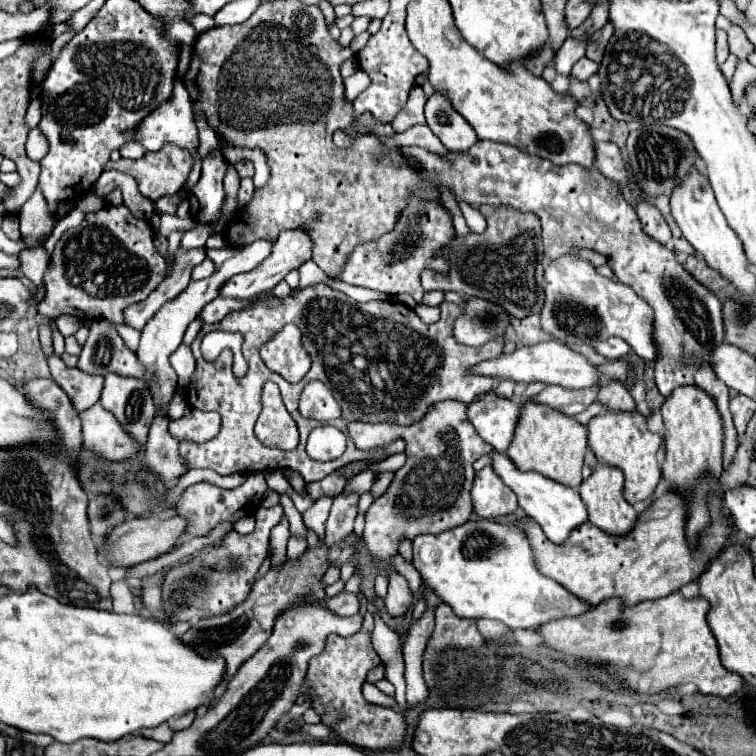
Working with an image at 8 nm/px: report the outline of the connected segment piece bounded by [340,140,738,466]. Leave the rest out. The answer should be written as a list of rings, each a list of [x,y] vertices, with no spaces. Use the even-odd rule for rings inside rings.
[[[480,140],[466,152],[448,152],[446,158],[416,146],[400,148],[400,156],[408,168],[420,170],[420,188],[410,194],[408,206],[388,234],[352,250],[340,272],[344,282],[392,296],[408,292],[416,302],[422,302],[422,270],[430,268],[448,274],[450,262],[444,256],[444,250],[450,246],[452,238],[456,238],[452,212],[442,202],[440,186],[446,186],[456,202],[468,202],[472,208],[492,204],[510,206],[524,214],[532,212],[542,222],[544,254],[548,260],[568,254],[572,246],[594,250],[606,256],[608,266],[622,284],[632,286],[632,290],[652,306],[654,338],[660,346],[660,358],[654,366],[656,386],[662,396],[668,396],[674,388],[690,384],[706,390],[714,398],[724,420],[724,466],[728,466],[738,446],[728,410],[730,390],[712,374],[708,362],[702,362],[700,366],[678,364],[678,358],[688,354],[706,358],[712,352],[712,346],[722,344],[724,326],[720,300],[676,260],[672,250],[644,234],[634,208],[626,202],[614,182],[604,178],[598,170],[586,170],[576,164],[554,166],[544,158],[524,154],[516,146],[490,140]],[[468,186],[480,186],[480,192],[472,192]]]

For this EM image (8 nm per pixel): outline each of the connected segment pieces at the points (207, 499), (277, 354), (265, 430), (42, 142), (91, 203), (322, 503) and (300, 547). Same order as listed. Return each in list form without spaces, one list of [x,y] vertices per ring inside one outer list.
[[[252,472],[248,474],[246,482],[242,486],[234,488],[234,490],[224,490],[224,488],[218,488],[214,484],[200,482],[200,484],[190,486],[182,494],[176,512],[182,518],[188,518],[188,530],[186,530],[188,538],[192,538],[192,536],[206,536],[220,522],[236,522],[242,516],[254,514],[258,510],[258,506],[262,504],[262,496],[264,496],[266,490],[268,490],[268,485],[264,472]]]
[[[288,324],[280,334],[276,332],[262,348],[260,348],[264,364],[280,372],[286,380],[302,380],[310,370],[310,354],[304,350],[300,342],[300,328]]]
[[[274,382],[264,386],[262,412],[256,422],[256,436],[264,446],[292,450],[298,442],[296,422],[282,402],[282,394]]]
[[[32,128],[30,130],[30,136],[28,136],[28,142],[26,142],[26,152],[28,156],[32,156],[36,162],[42,160],[48,152],[48,140],[44,138],[44,134],[40,134],[40,128]]]
[[[88,192],[88,194],[84,194],[84,196],[76,202],[76,206],[78,206],[84,214],[90,214],[90,212],[102,210],[102,208],[106,206],[106,202],[104,202],[104,198],[96,196],[94,192]]]
[[[320,498],[314,502],[314,506],[306,512],[306,526],[314,528],[318,536],[325,535],[326,522],[331,510],[334,498]]]
[[[290,536],[290,540],[288,540],[288,556],[296,558],[296,554],[302,554],[306,550],[306,546],[308,546],[306,538],[302,538],[302,536]]]

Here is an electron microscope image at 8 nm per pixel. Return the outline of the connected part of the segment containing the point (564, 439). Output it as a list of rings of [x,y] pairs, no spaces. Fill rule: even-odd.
[[[526,402],[520,414],[520,426],[516,428],[516,438],[508,448],[508,458],[522,472],[538,472],[554,482],[576,488],[582,482],[582,462],[586,452],[586,428],[574,418],[560,414],[548,406],[536,402]]]

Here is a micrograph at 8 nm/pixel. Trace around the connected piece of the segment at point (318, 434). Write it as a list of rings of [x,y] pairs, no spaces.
[[[322,424],[314,428],[308,436],[306,452],[310,458],[316,458],[321,462],[327,462],[338,458],[344,453],[347,437],[338,428],[330,424]]]

